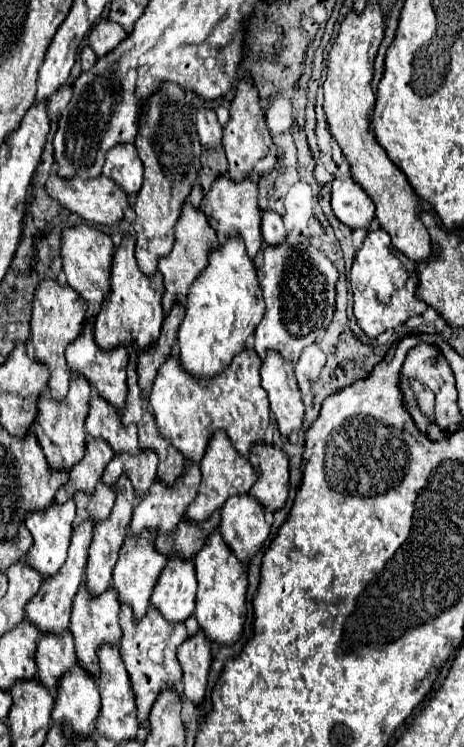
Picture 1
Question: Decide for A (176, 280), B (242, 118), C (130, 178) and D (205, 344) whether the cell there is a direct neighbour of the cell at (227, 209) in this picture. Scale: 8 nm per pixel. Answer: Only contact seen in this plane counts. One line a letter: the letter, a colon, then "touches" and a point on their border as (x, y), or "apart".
A: touches (210, 223)
B: touches (242, 179)
C: apart
D: touches (243, 241)

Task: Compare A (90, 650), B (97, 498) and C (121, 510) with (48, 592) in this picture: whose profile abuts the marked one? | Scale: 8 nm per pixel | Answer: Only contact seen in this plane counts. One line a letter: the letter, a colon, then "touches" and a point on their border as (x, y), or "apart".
A: touches (71, 605)
B: touches (84, 520)
C: touches (87, 553)

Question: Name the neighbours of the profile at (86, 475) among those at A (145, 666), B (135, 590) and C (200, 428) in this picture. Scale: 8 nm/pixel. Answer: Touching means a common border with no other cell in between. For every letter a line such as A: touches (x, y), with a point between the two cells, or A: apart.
A: apart
B: apart
C: apart

